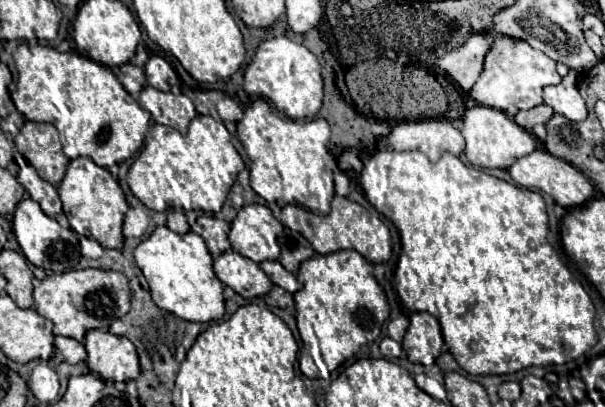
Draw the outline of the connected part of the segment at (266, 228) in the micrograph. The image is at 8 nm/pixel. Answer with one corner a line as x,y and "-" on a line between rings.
249,204
243,206
231,222
229,240
235,252
259,264
263,260
279,258
277,238
281,234
283,226
267,206

